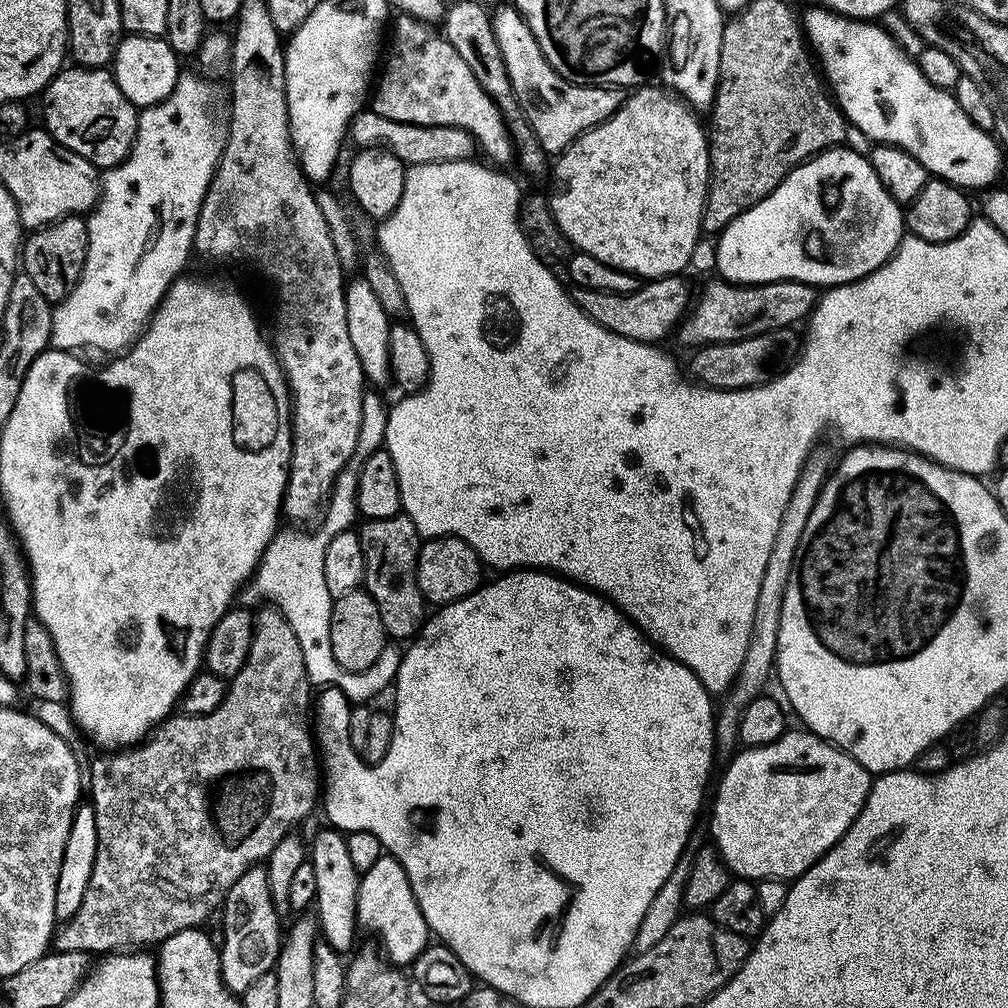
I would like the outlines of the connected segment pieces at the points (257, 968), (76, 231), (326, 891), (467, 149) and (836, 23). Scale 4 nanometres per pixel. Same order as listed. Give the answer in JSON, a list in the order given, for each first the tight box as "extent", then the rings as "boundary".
[{"extent":[220,867,282,994],"boundary":[[[267,867],[248,868],[230,886],[222,905],[224,912],[223,936],[220,950],[220,977],[234,994],[241,994],[253,985],[262,974],[273,971],[282,947],[282,928],[278,906],[270,894]]]},{"extent":[22,215,88,302],"boundary":[[[83,215],[67,216],[56,220],[45,228],[27,233],[22,244],[22,272],[38,286],[38,290],[49,302],[65,300],[74,290],[82,274],[88,249],[88,222]]]},{"extent":[310,826,362,954],"boundary":[[[324,826],[324,829],[313,838],[312,844],[310,840],[310,862],[314,866],[314,879],[318,882],[318,890],[314,901],[314,915],[318,921],[318,932],[323,943],[330,945],[335,952],[341,954],[347,953],[347,948],[350,947],[349,949],[351,949],[357,943],[357,941],[355,942],[356,932],[358,933],[356,899],[358,898],[362,875],[358,870],[354,870],[354,866],[350,862],[350,853],[346,851],[344,838],[345,833],[331,826]]]},{"extent":[349,110,478,165],"boundary":[[[362,110],[349,127],[350,140],[357,147],[385,147],[407,165],[436,161],[462,161],[475,157],[478,145],[468,131],[454,126],[418,126],[394,122],[371,110]]]},{"extent":[802,6,1001,190],"boundary":[[[813,6],[808,13],[803,13],[802,27],[811,51],[818,57],[819,67],[822,69],[822,75],[826,81],[827,87],[830,89],[831,95],[836,101],[836,105],[844,112],[844,116],[848,120],[849,125],[851,125],[855,131],[857,128],[862,135],[869,136],[872,142],[876,144],[893,144],[902,150],[906,150],[910,154],[914,154],[914,158],[918,158],[918,162],[922,162],[922,166],[926,166],[926,170],[933,177],[941,180],[948,180],[961,190],[969,190],[968,188],[984,190],[997,183],[996,175],[1000,172],[1001,145],[997,143],[989,133],[982,131],[978,126],[974,126],[974,122],[970,122],[970,118],[966,118],[966,114],[962,114],[962,106],[958,106],[956,97],[951,91],[936,88],[930,82],[926,82],[926,78],[922,74],[922,70],[919,66],[916,65],[915,59],[904,53],[903,48],[900,46],[900,41],[897,40],[886,27],[876,22],[854,20],[850,16],[841,16],[838,12],[829,12],[828,9],[819,6]]]}]

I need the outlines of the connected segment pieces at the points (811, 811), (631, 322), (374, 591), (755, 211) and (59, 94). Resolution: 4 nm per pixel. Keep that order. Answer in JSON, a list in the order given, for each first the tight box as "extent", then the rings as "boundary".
[{"extent":[711,731,873,882],"boundary":[[[785,731],[782,738],[766,746],[737,751],[716,788],[711,843],[733,877],[753,882],[797,880],[846,834],[872,788],[873,773],[866,771],[853,756],[813,732],[792,731]]]},{"extent":[574,274,690,345],"boundary":[[[680,274],[652,278],[647,282],[641,283],[638,290],[626,293],[599,292],[598,290],[590,290],[589,288],[576,288],[574,299],[577,306],[579,306],[587,316],[594,318],[594,322],[598,322],[606,330],[610,330],[622,338],[637,340],[640,344],[655,345],[657,342],[660,342],[663,336],[668,336],[671,332],[673,335],[674,329],[686,315],[686,309],[690,304],[690,296],[688,300],[688,288],[684,285],[684,278],[685,277]]]},{"extent":[358,514,426,642],"boundary":[[[403,514],[382,518],[381,520],[364,520],[358,528],[360,541],[362,542],[362,554],[364,555],[364,583],[363,587],[374,598],[378,606],[378,614],[382,614],[382,626],[389,637],[408,642],[413,639],[423,628],[426,619],[426,601],[422,590],[418,586],[418,554],[422,537],[419,530],[409,516]]]},{"extent":[716,146,906,284],"boundary":[[[837,146],[819,152],[817,156],[799,164],[777,188],[762,202],[758,202],[750,210],[746,210],[738,218],[734,218],[719,233],[716,240],[716,272],[730,284],[769,284],[775,280],[802,280],[817,282],[816,280],[832,280],[828,282],[847,282],[850,280],[863,280],[870,270],[881,268],[886,261],[894,255],[900,241],[906,235],[906,212],[896,199],[882,186],[878,174],[874,170],[871,159],[860,152],[851,152],[848,146]]]},{"extent":[42,66,138,170],"boundary":[[[65,66],[44,88],[42,99],[43,127],[66,150],[82,154],[97,170],[115,168],[128,157],[136,137],[138,109],[118,90],[118,82],[107,67]]]}]

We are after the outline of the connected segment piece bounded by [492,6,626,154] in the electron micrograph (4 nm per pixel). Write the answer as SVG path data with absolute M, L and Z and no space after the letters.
M515 6L495 9L492 12L492 25L498 38L498 46L502 50L502 58L506 62L506 74L510 74L510 82L514 86L514 94L545 152L563 152L581 134L606 122L624 105L625 89L574 84L554 71L550 62L546 62L530 26L526 26Z

